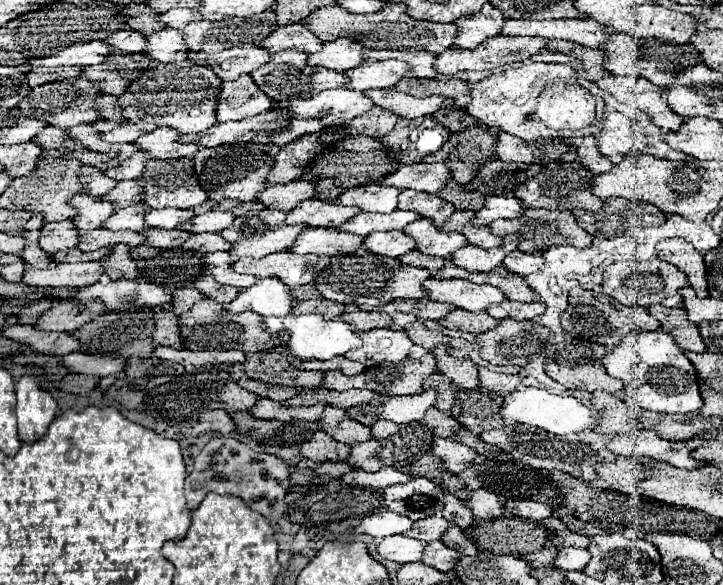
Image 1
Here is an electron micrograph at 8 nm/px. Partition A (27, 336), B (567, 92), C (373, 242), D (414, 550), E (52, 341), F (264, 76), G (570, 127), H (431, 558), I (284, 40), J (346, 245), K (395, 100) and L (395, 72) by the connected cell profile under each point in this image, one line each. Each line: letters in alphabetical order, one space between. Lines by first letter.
A E
B G
C
D
F
H
I
J
K
L

